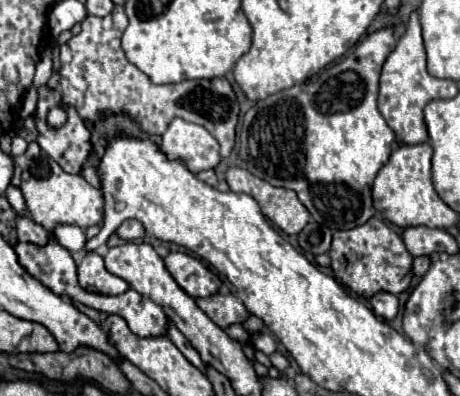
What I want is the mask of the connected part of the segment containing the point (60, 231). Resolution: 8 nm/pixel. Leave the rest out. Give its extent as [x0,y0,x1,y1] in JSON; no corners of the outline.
[52,225,86,253]

